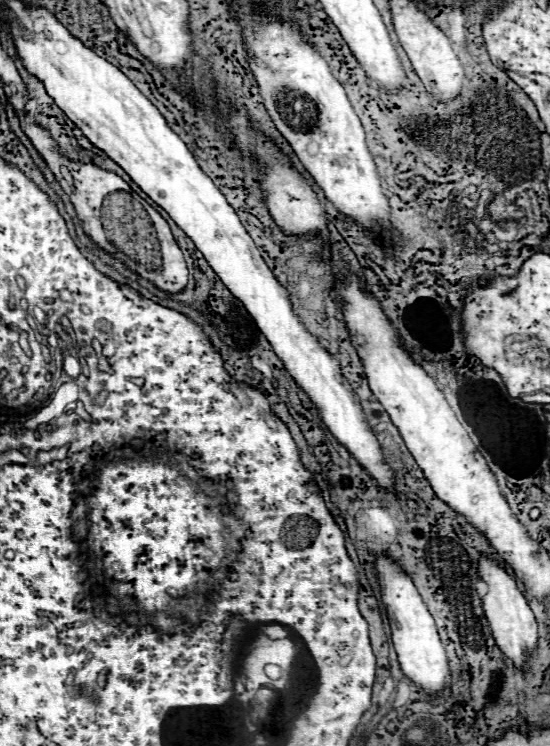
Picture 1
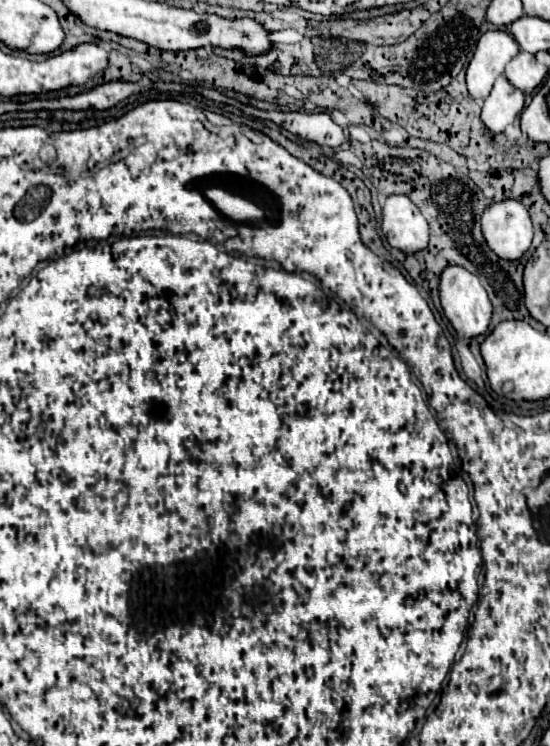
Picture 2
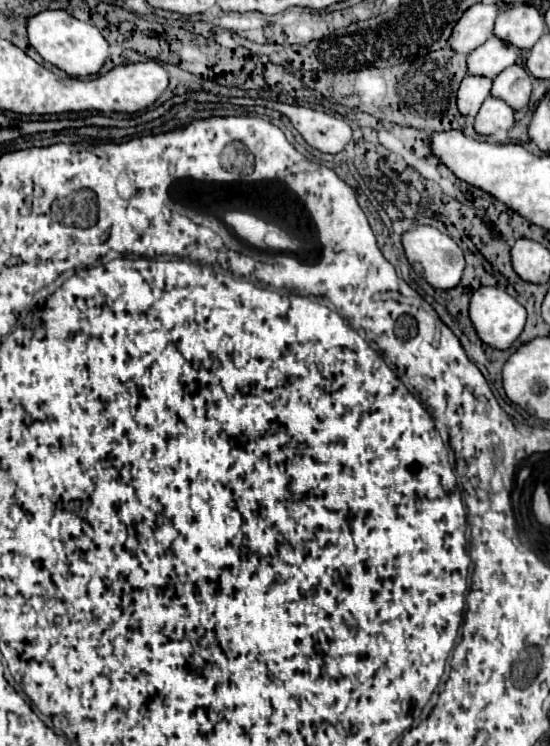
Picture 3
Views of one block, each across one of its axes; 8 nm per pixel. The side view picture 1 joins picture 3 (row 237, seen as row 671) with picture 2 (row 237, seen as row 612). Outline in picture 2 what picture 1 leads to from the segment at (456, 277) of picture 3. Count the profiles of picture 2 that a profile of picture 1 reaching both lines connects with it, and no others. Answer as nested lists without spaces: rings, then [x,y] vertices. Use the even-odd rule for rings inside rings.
[[[390,196],[382,206],[382,232],[392,248],[406,254],[420,252],[428,246],[428,222],[408,196]]]

